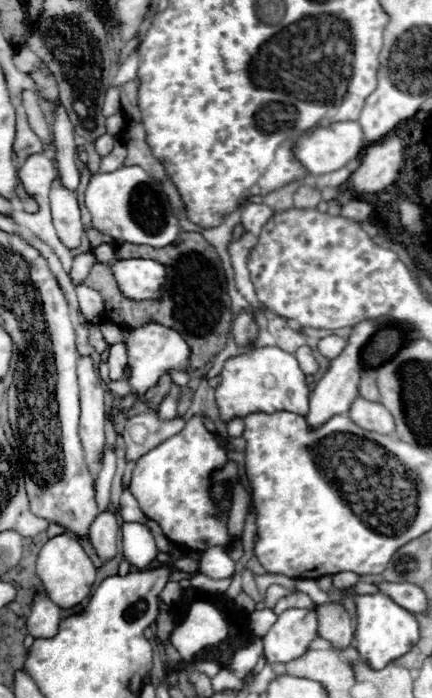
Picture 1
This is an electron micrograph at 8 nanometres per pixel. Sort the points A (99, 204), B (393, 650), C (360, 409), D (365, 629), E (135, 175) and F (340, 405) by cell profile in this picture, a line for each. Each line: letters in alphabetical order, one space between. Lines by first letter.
A E
B D
C
F

